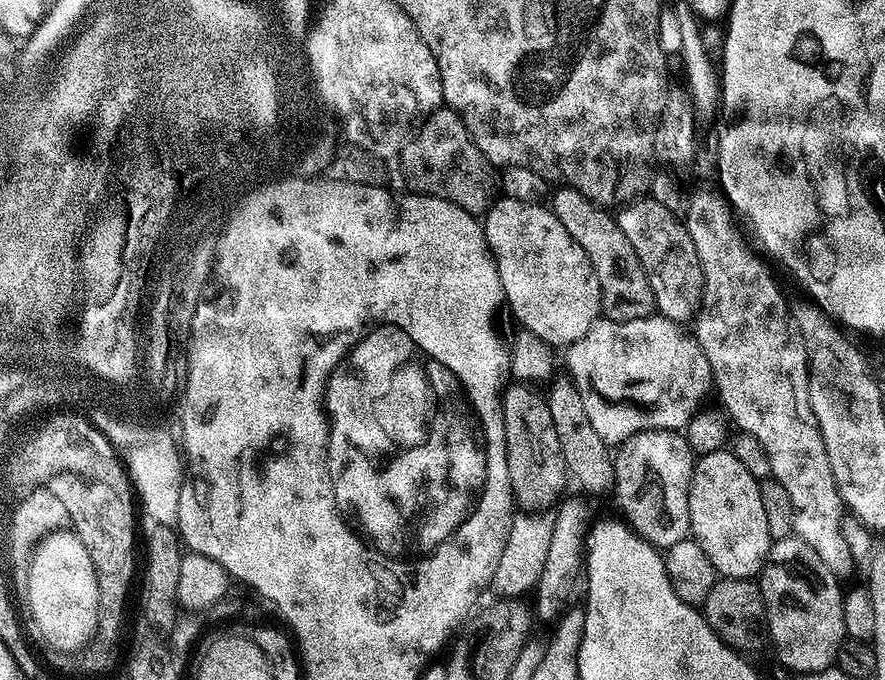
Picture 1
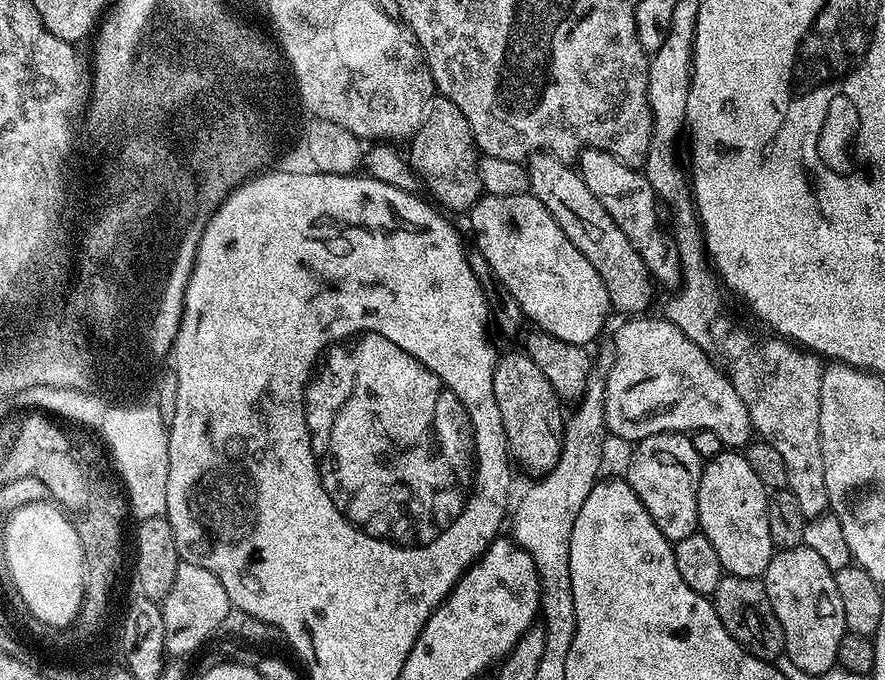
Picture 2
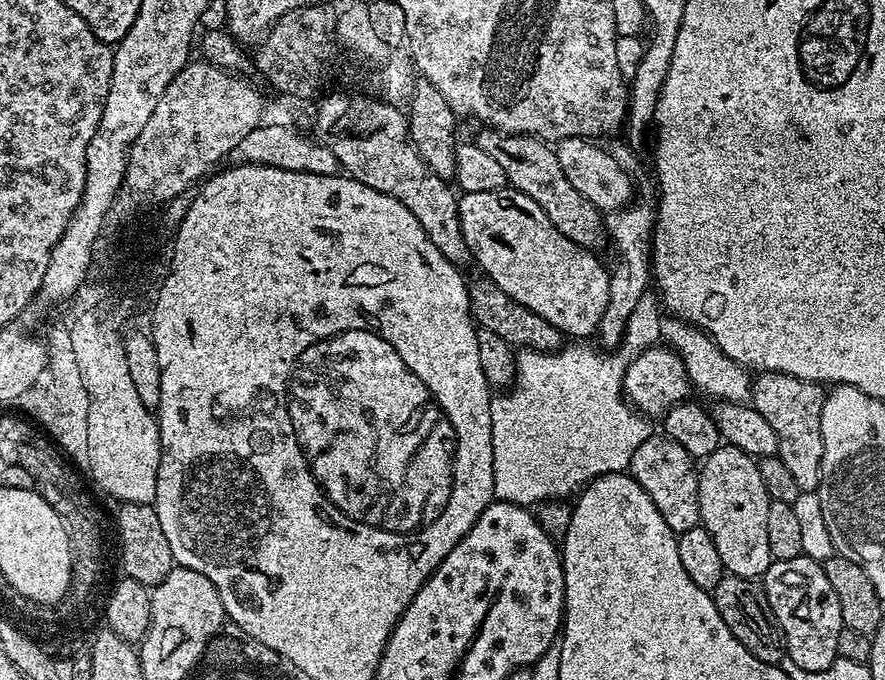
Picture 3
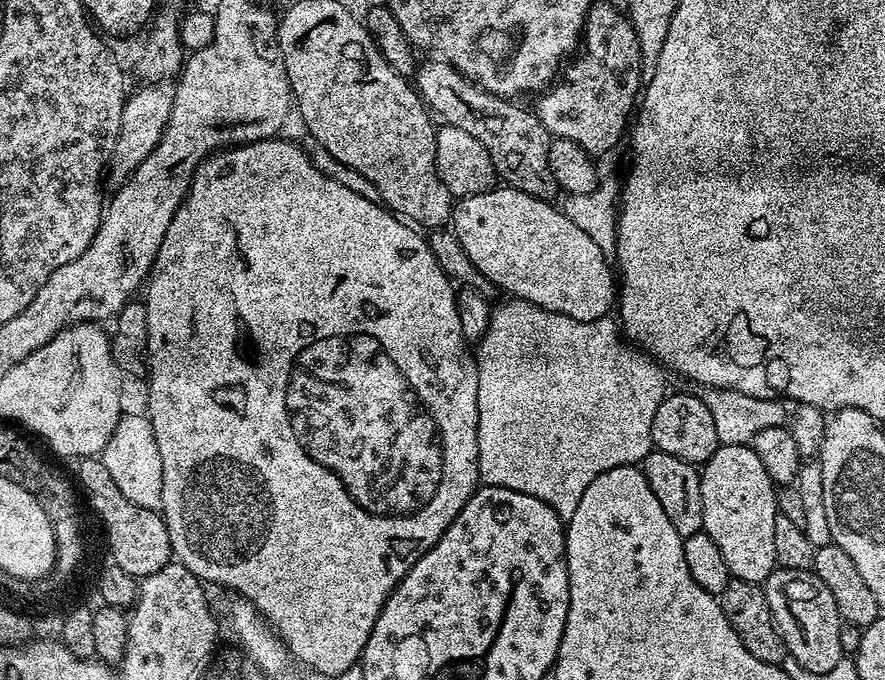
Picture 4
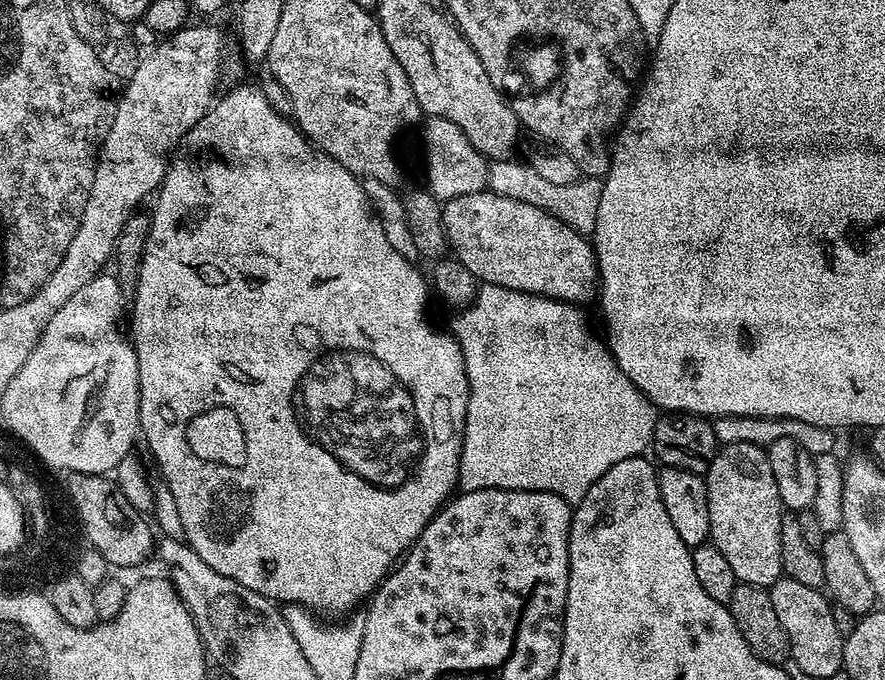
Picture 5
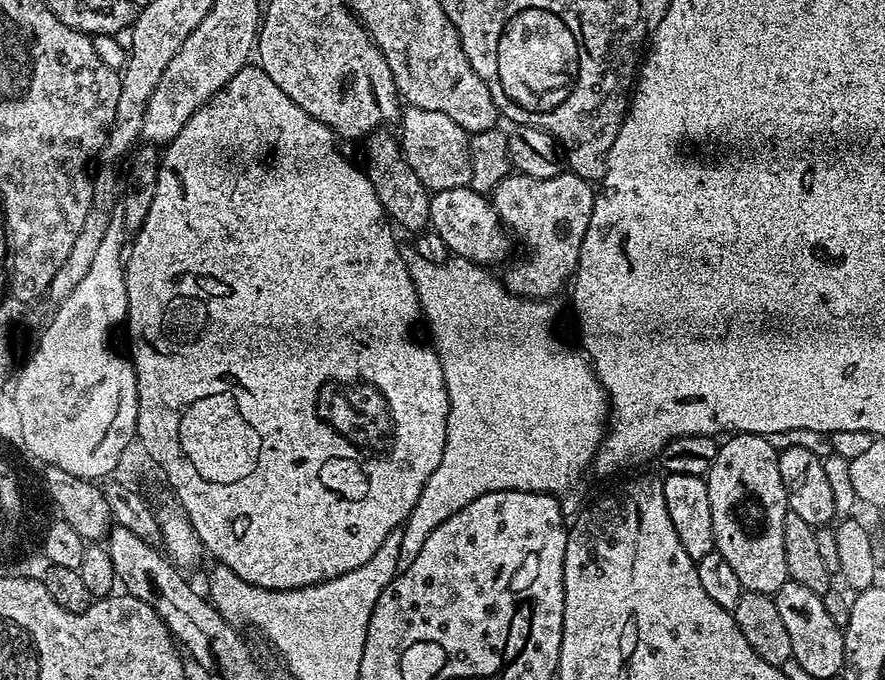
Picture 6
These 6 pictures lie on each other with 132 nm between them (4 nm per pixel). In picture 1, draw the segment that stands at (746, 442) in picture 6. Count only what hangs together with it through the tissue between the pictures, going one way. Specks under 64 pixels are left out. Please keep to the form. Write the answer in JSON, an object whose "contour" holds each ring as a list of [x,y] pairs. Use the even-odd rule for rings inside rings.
{"contour":[[[730,450],[700,456],[692,466],[688,502],[691,539],[696,540],[698,546],[702,546],[702,550],[706,550],[706,558],[710,558],[716,573],[730,580],[751,580],[759,577],[774,541],[766,526],[766,510],[762,507],[760,481],[756,476],[750,474],[750,470],[746,470],[746,466],[742,466],[742,462],[738,462],[738,458],[734,458]]]}

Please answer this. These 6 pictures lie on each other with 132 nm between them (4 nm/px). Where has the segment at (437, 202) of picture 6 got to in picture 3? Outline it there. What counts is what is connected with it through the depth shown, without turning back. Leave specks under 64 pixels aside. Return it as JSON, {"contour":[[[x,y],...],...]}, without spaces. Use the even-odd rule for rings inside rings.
{"contour":[[[514,187],[482,190],[482,194],[465,192],[459,197],[458,203],[462,238],[466,238],[466,246],[470,246],[475,267],[483,275],[506,290],[510,298],[534,310],[534,314],[542,314],[542,318],[546,318],[546,322],[553,324],[565,337],[588,338],[591,332],[593,335],[599,329],[602,314],[606,314],[606,302],[610,298],[610,282],[609,269],[596,257],[599,255],[595,251],[570,242],[570,238],[566,238],[566,234],[562,234],[554,222],[550,222],[534,198],[526,198],[526,194]]]}

